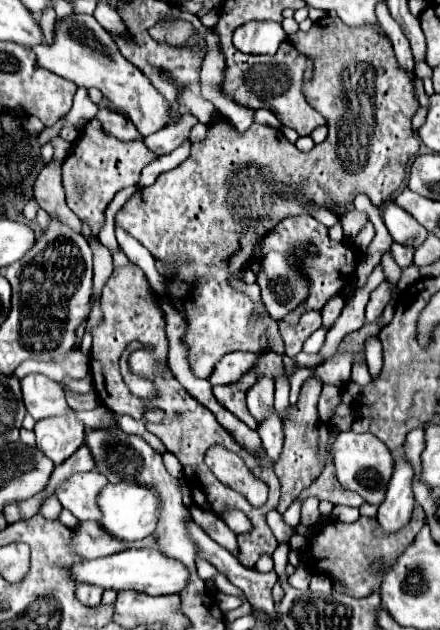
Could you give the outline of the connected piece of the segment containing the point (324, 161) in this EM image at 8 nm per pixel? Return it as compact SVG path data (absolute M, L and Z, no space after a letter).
M325 16L315 22L309 32L289 36L289 42L313 60L315 74L311 82L303 84L303 94L327 120L329 136L325 142L315 144L313 150L305 154L291 146L281 130L249 126L245 132L237 132L227 118L219 116L207 124L205 140L191 144L191 154L185 162L163 172L155 184L139 188L115 216L115 226L139 240L155 258L177 268L171 278L169 296L173 306L187 318L185 342L189 346L191 368L199 378L211 376L215 364L225 354L243 350L245 296L229 288L227 278L231 274L239 276L251 262L257 236L269 234L277 222L287 216L305 214L301 202L307 200L339 216L354 209L352 202L357 194L367 194L375 206L381 206L381 202L389 200L399 188L405 178L405 164L419 150L419 138L415 138L411 130L411 118L417 112L413 78L397 66L391 42L379 36L375 28L347 28L339 18Z

